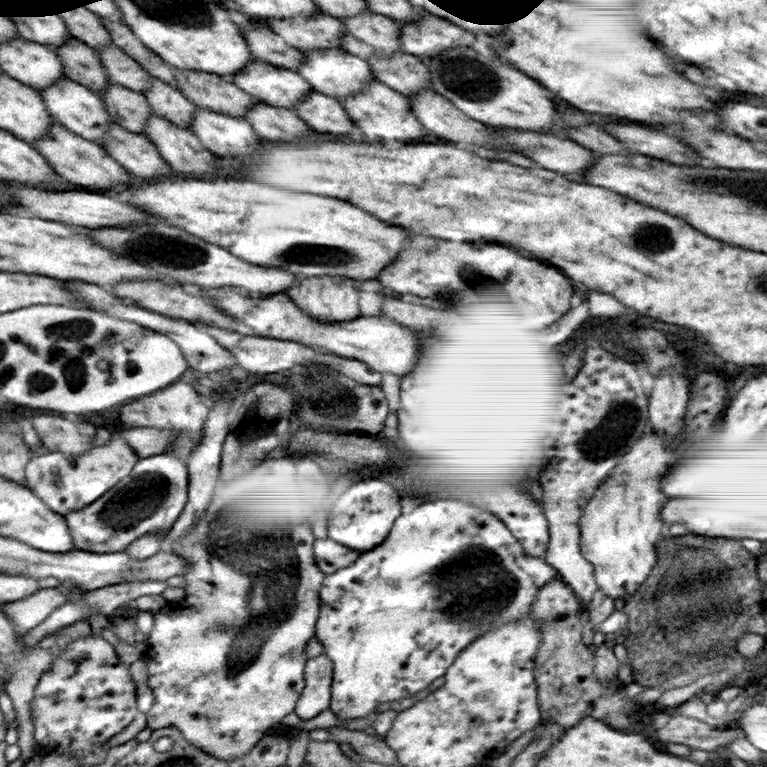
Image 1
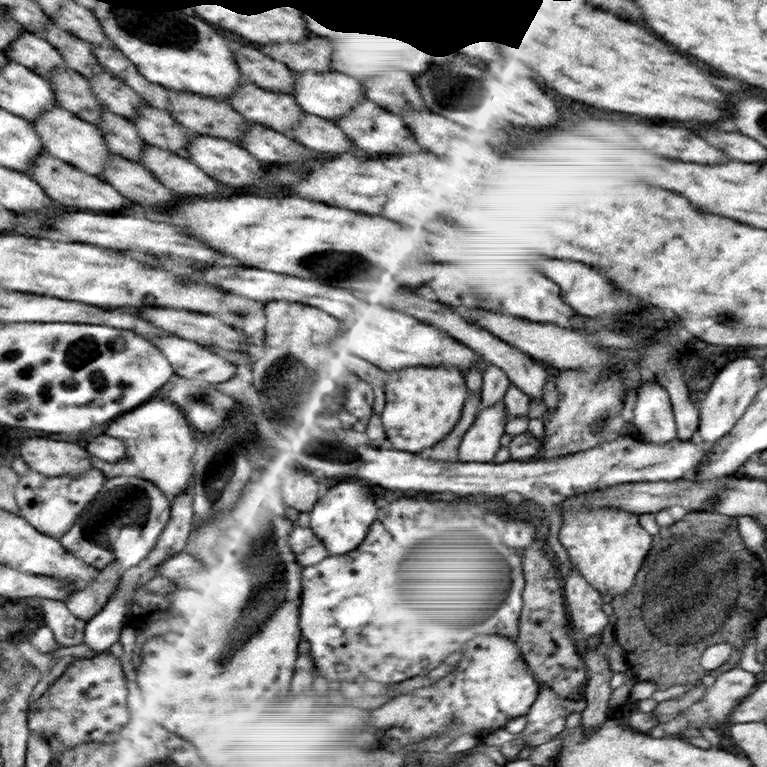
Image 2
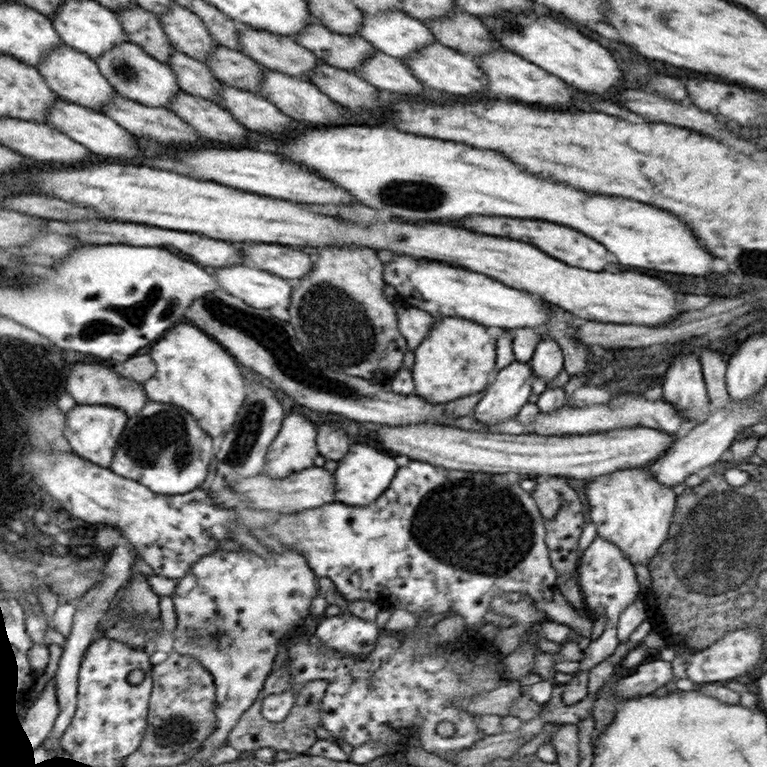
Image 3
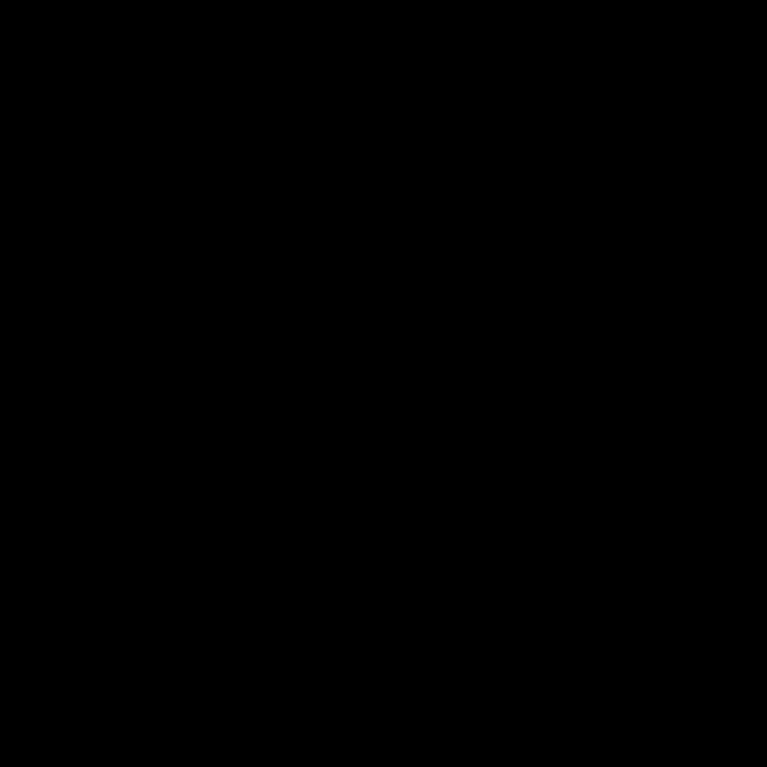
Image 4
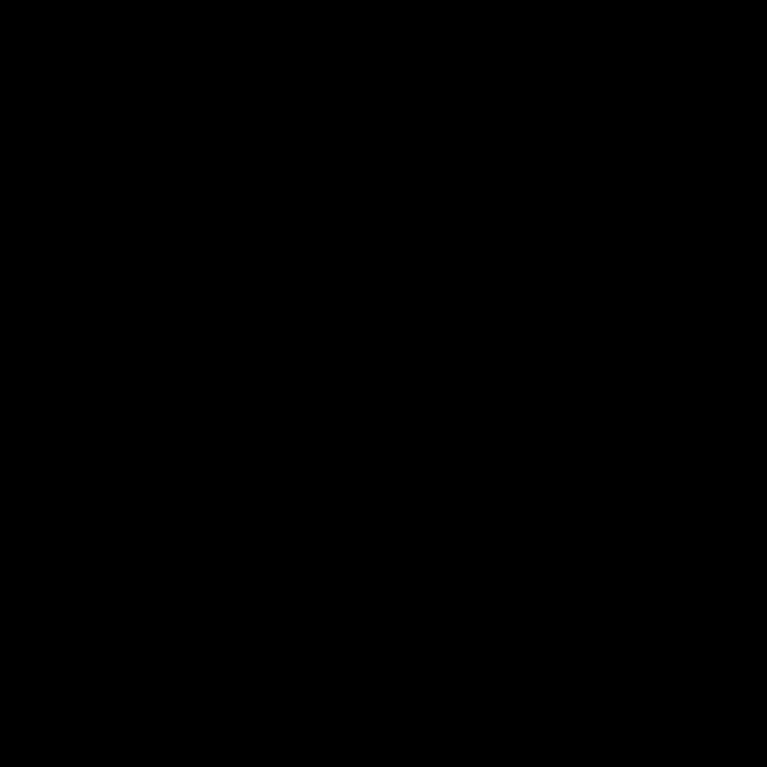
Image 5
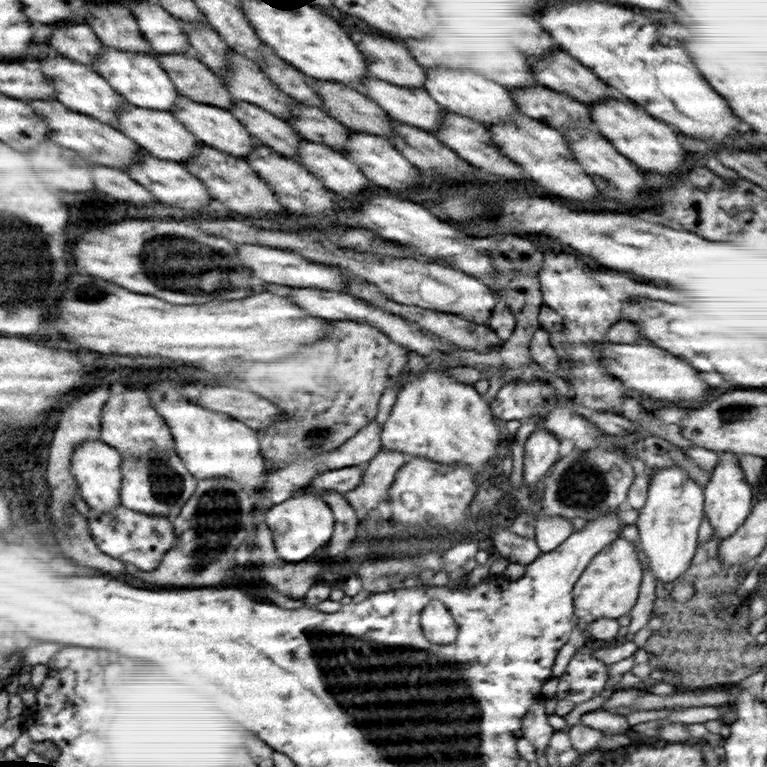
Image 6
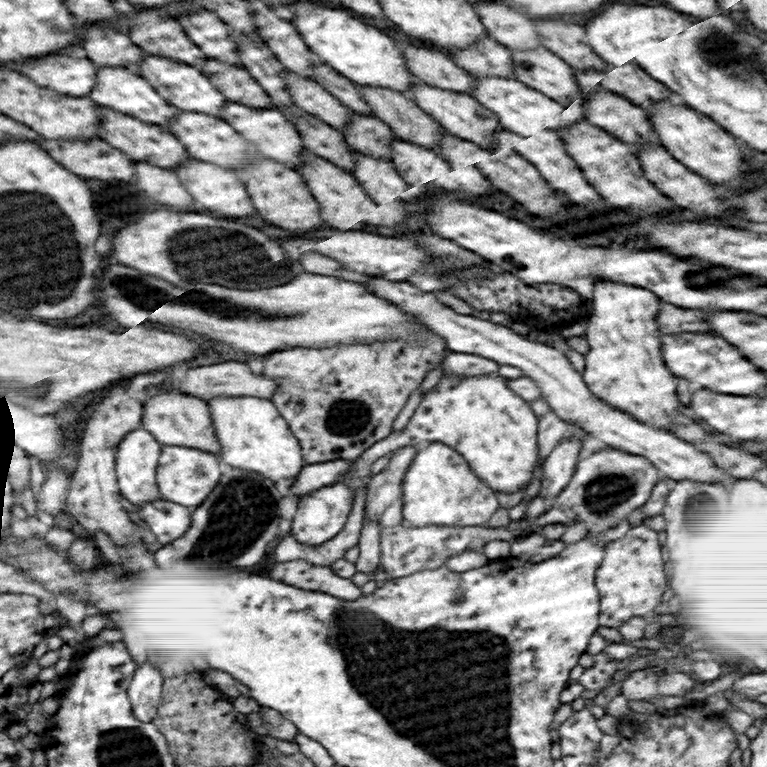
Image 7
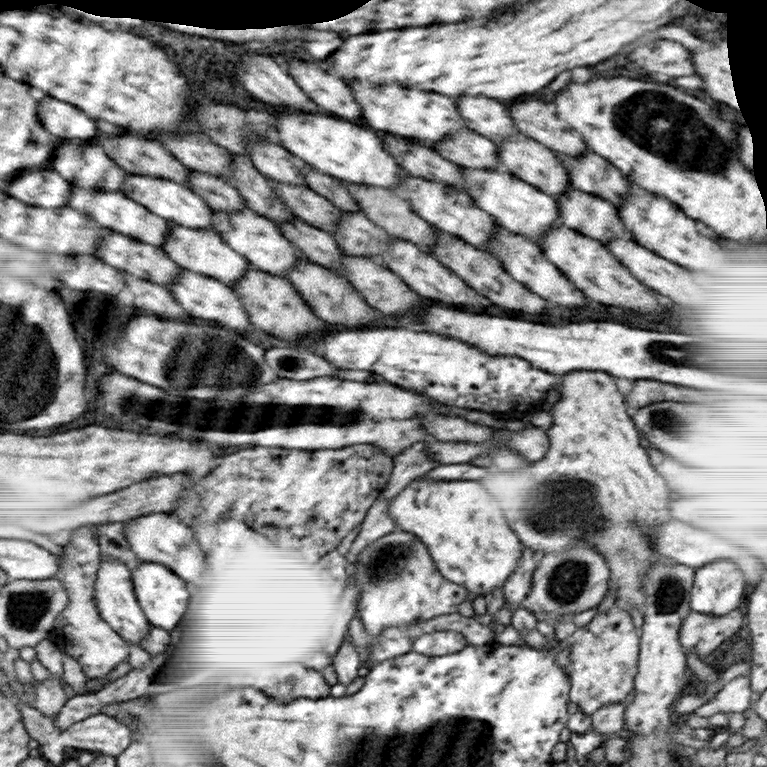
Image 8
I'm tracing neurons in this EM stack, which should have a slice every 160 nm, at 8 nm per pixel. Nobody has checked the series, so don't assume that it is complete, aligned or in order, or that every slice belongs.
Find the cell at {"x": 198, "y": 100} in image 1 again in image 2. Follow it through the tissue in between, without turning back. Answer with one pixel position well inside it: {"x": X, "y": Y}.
{"x": 209, "y": 116}

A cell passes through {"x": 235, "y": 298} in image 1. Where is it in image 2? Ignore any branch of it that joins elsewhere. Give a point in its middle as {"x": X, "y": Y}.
{"x": 390, "y": 341}

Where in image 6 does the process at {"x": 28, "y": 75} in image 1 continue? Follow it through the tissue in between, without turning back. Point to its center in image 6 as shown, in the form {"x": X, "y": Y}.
{"x": 137, "y": 78}

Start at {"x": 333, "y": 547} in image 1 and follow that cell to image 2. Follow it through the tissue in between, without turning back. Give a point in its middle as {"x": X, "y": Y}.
{"x": 306, "y": 546}

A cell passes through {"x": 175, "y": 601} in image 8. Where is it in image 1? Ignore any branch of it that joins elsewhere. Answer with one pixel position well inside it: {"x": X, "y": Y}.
{"x": 149, "y": 501}

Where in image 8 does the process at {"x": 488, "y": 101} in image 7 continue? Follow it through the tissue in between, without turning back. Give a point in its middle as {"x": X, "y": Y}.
{"x": 517, "y": 207}

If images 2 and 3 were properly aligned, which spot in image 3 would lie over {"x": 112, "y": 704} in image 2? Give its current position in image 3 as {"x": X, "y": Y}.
{"x": 141, "y": 624}

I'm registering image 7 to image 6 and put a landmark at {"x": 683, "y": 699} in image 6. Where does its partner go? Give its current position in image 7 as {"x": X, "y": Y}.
{"x": 704, "y": 689}

